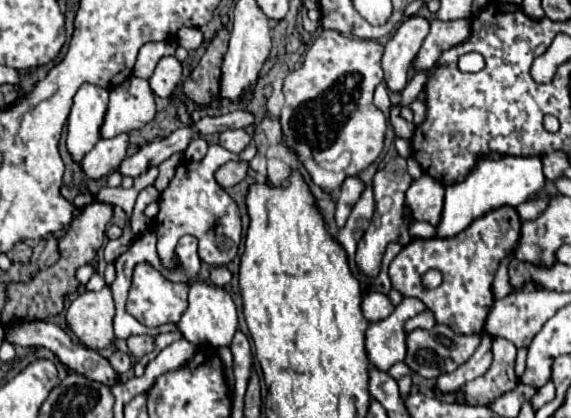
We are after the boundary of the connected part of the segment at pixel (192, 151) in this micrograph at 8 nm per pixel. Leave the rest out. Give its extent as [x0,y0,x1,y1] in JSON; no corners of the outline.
[185,137,209,161]

